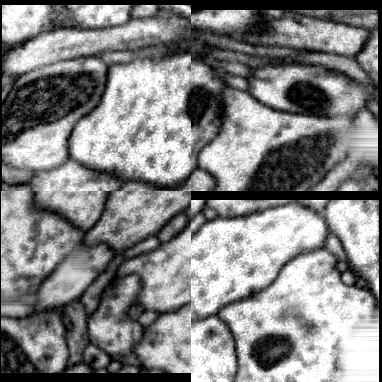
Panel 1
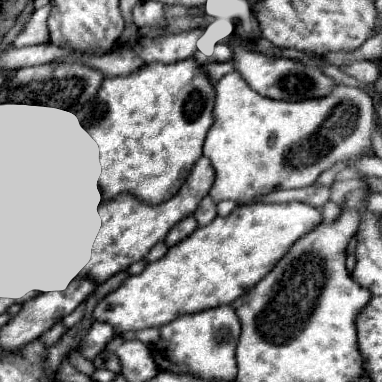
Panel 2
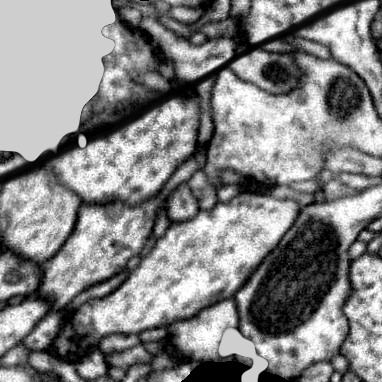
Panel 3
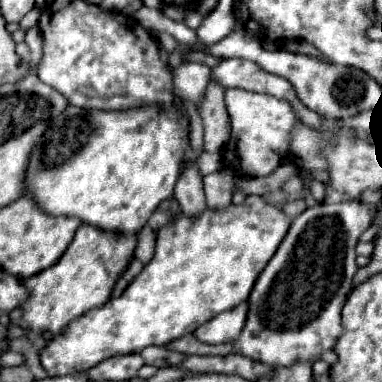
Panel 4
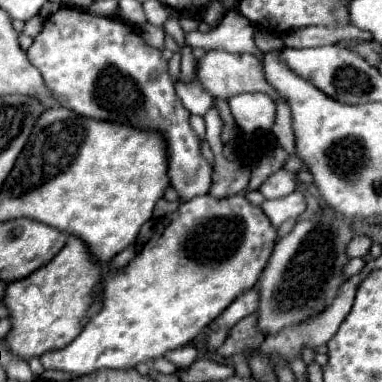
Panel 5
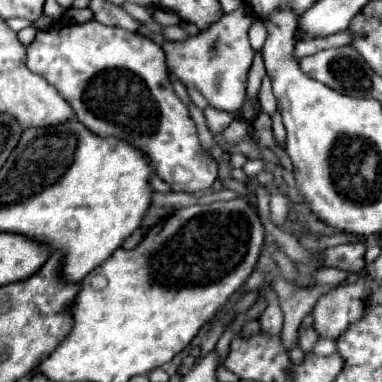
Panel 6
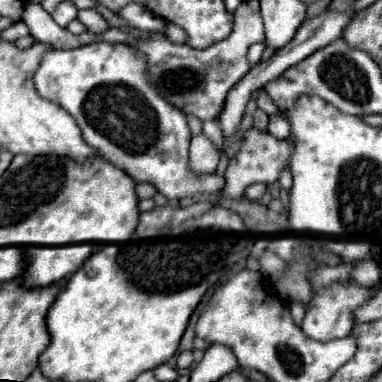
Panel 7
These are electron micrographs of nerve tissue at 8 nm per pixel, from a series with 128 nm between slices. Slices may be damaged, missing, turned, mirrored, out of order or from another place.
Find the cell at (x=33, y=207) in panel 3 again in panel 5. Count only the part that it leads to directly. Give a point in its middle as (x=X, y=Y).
(x=9, y=251)

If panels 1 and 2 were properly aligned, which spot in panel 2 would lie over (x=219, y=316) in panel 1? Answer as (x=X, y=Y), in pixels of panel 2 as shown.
(x=222, y=308)

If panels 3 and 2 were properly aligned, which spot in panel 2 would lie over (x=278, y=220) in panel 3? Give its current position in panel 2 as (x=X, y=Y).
(x=282, y=227)

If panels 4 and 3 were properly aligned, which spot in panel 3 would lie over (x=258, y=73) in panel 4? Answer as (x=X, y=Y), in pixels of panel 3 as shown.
(x=253, y=64)

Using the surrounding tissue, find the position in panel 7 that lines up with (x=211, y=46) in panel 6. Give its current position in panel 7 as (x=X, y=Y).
(x=211, y=57)

